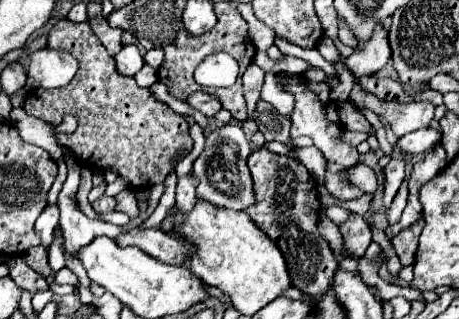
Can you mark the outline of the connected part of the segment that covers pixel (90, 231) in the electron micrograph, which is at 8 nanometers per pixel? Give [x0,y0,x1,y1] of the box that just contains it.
[58,152,126,258]

